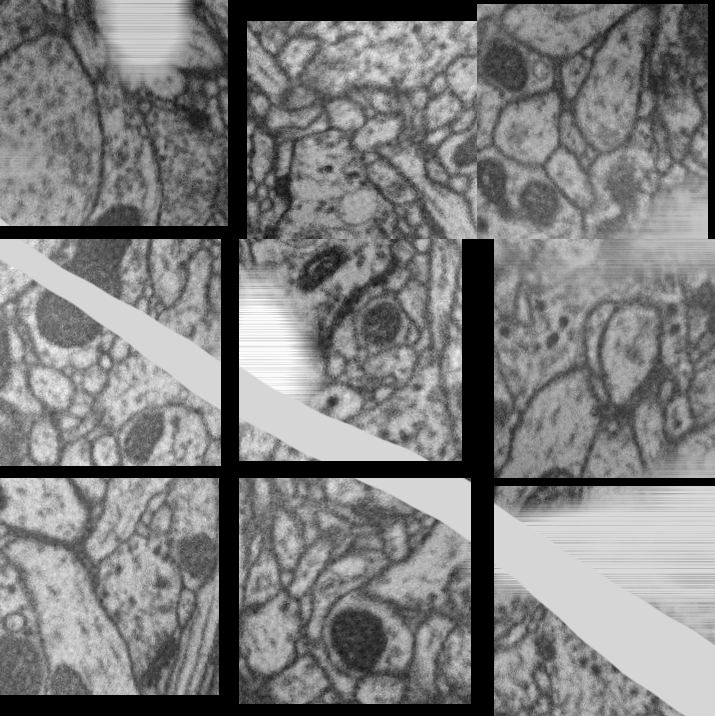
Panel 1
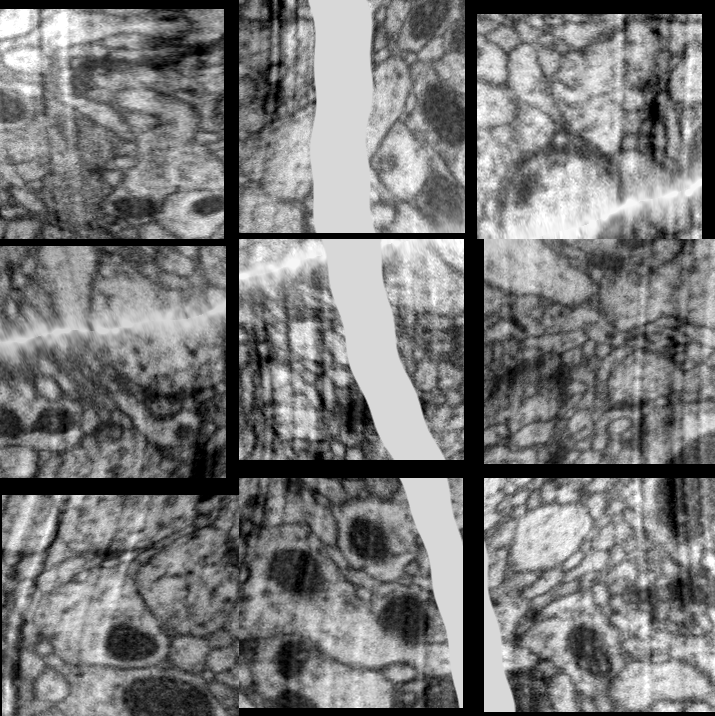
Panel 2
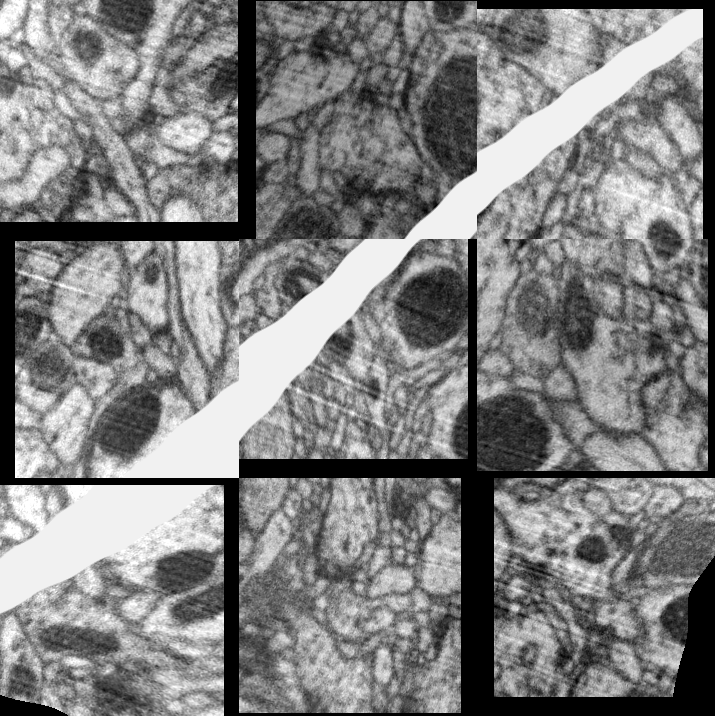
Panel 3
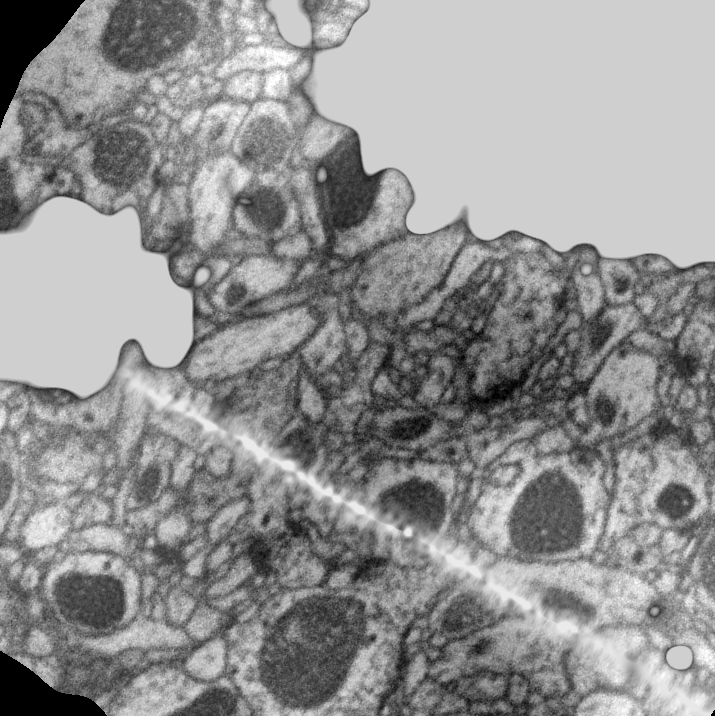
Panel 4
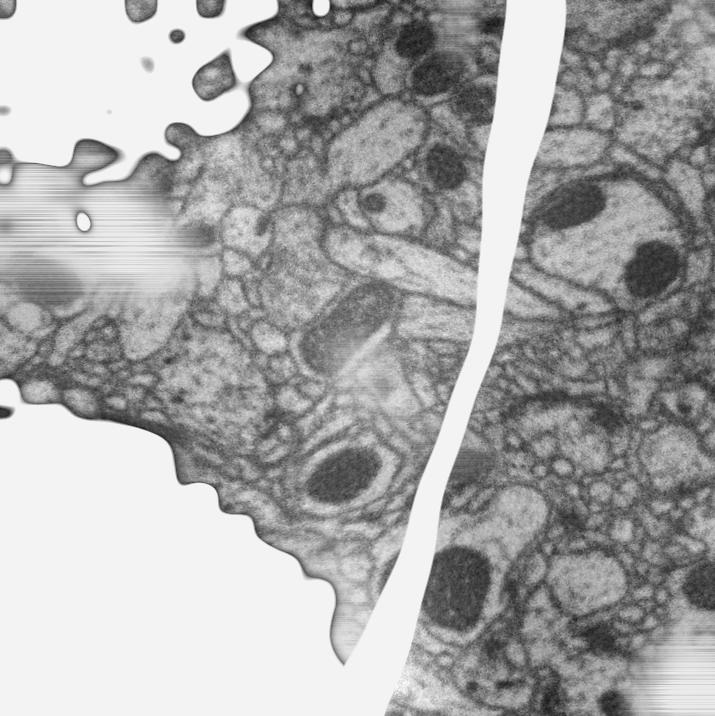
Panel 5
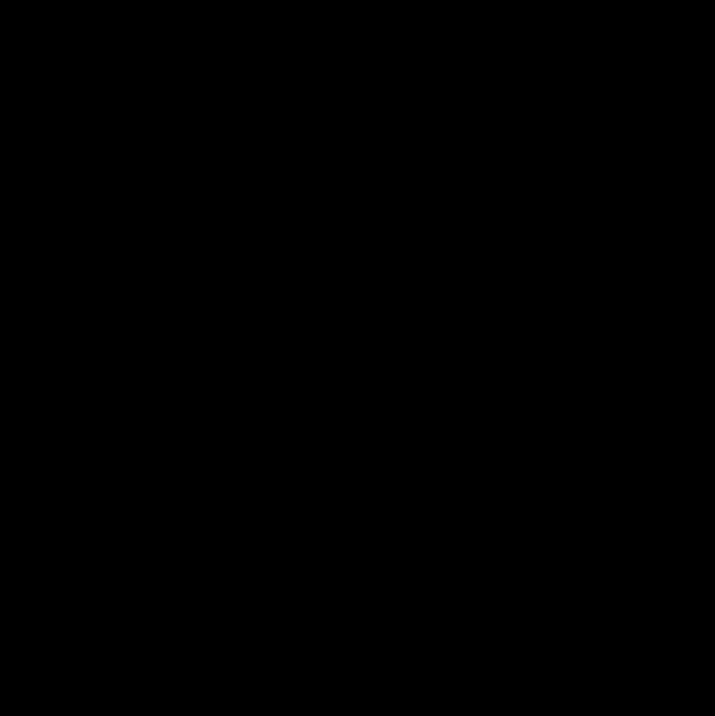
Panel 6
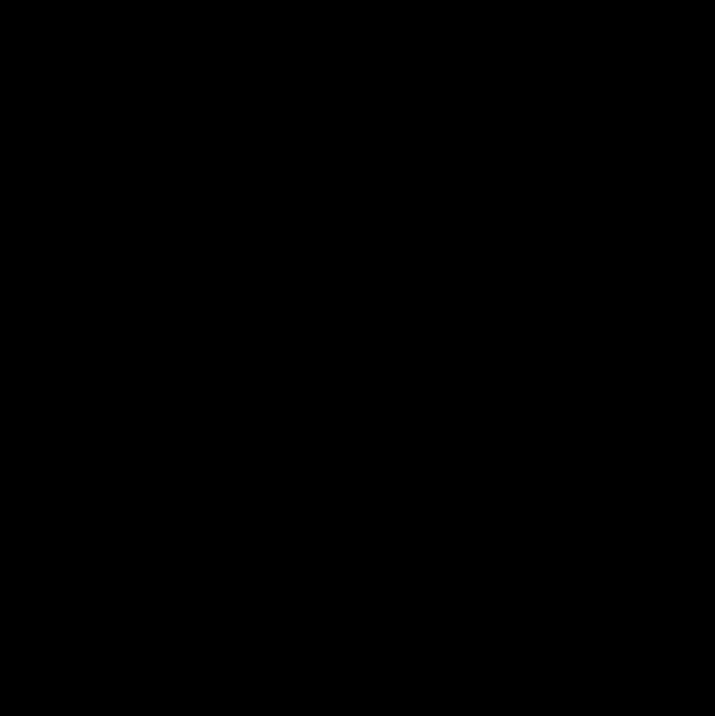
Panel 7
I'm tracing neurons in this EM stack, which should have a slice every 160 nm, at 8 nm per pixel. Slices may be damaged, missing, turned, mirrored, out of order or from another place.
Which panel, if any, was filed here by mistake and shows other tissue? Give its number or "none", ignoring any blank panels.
1

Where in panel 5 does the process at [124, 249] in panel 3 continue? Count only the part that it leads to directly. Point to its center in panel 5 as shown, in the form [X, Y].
[348, 200]

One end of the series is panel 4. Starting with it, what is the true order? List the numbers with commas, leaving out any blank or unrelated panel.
4, 3, 5, 2

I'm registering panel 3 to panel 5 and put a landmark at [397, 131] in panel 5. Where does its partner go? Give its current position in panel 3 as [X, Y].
[91, 293]

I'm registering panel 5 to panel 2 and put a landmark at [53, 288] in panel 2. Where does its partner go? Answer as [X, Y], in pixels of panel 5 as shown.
[125, 333]

